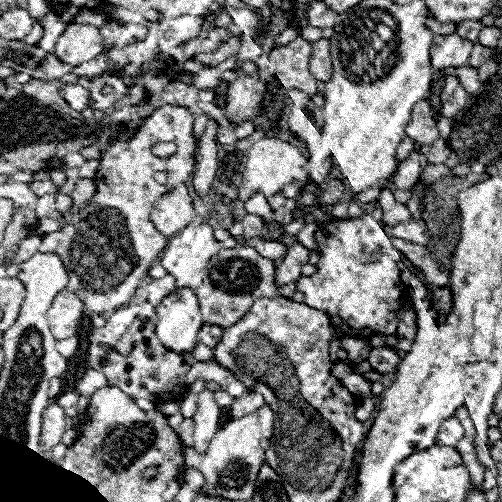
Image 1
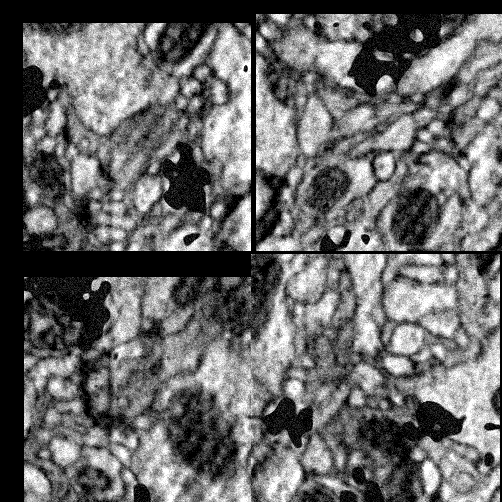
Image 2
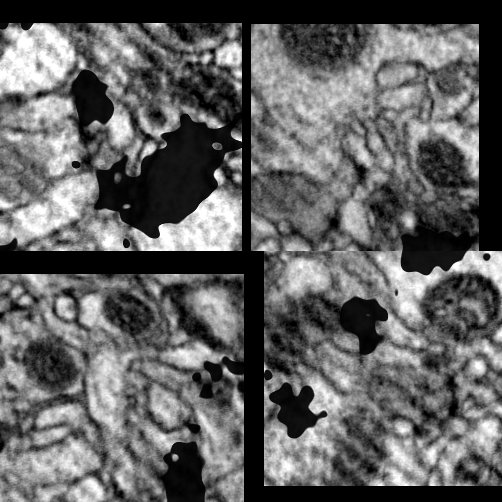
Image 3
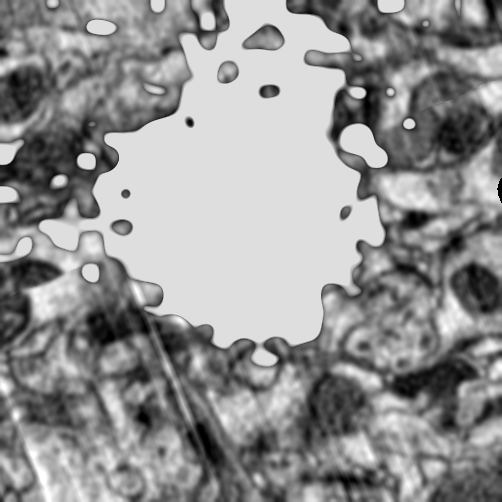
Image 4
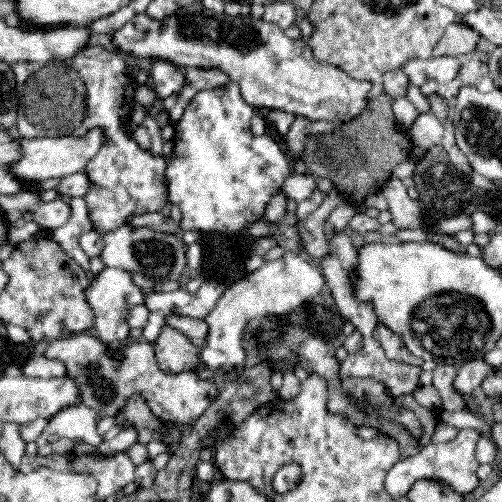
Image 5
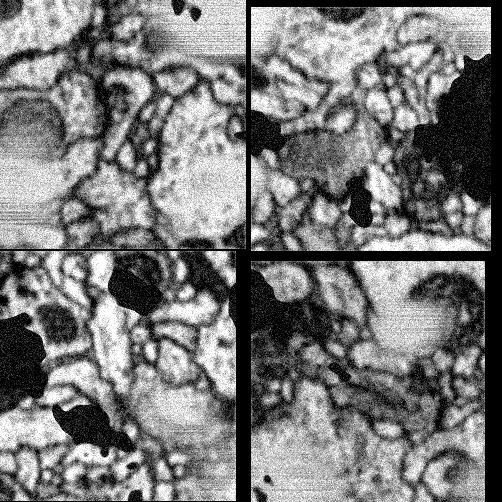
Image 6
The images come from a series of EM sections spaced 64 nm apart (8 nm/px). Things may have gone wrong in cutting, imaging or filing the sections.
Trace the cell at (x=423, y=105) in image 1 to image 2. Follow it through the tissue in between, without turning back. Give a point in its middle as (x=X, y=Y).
(x=85, y=169)

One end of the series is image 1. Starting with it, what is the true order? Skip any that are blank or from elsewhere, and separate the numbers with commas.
1, 4, 5, 6, 3, 2

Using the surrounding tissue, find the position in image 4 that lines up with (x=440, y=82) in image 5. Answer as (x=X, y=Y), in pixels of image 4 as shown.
(x=63, y=54)

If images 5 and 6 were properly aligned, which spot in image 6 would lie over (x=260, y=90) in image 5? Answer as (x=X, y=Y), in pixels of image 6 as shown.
(x=234, y=91)

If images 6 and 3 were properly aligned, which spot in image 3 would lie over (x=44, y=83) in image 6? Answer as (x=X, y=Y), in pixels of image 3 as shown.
(x=28, y=125)

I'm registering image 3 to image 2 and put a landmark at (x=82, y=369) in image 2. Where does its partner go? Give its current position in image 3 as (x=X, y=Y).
(x=448, y=359)

